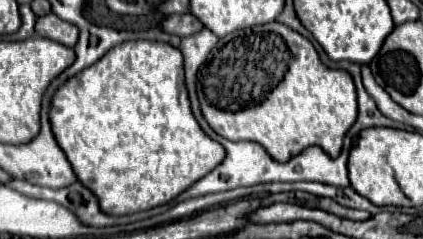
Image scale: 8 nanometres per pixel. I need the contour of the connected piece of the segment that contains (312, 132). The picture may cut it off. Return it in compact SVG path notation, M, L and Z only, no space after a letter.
M273 21L273 23L265 23L261 27L247 27L247 29L241 29L241 31L235 31L235 33L229 33L225 35L223 39L219 39L219 43L213 47L213 51L209 53L209 59L207 63L199 69L199 101L201 101L201 111L203 111L203 117L207 119L207 123L225 139L229 141L257 141L261 143L267 153L277 159L277 161L289 161L291 157L299 155L305 147L311 147L311 145L319 145L321 149L325 149L333 159L341 153L341 147L343 147L343 137L345 133L349 131L349 127L355 123L357 119L357 93L355 93L355 83L353 83L353 77L347 73L347 71L341 71L341 69L329 69L321 63L319 59L319 53L317 49L313 47L313 43L303 37L301 33L297 31L289 31L289 27L281 27L281 23Z

